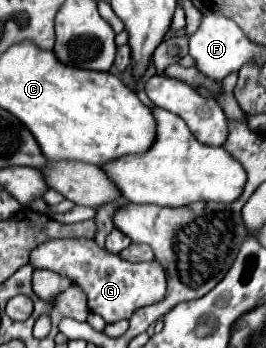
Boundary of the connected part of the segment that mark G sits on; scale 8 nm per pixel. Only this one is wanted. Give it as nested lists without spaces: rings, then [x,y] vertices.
[[[54,238],[34,248],[30,254],[34,268],[52,270],[80,286],[88,298],[90,312],[102,316],[106,324],[128,320],[134,310],[162,302],[166,298],[166,274],[156,260],[128,262],[96,244],[94,238]]]

